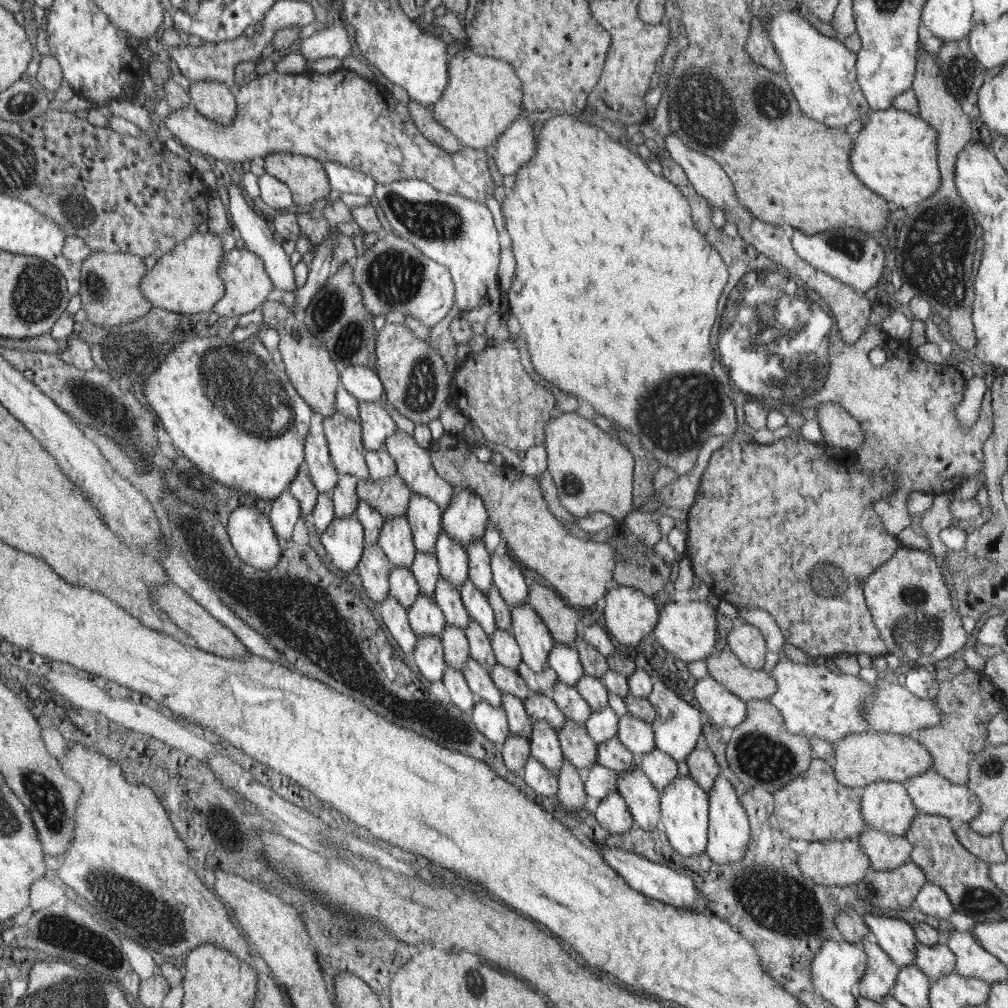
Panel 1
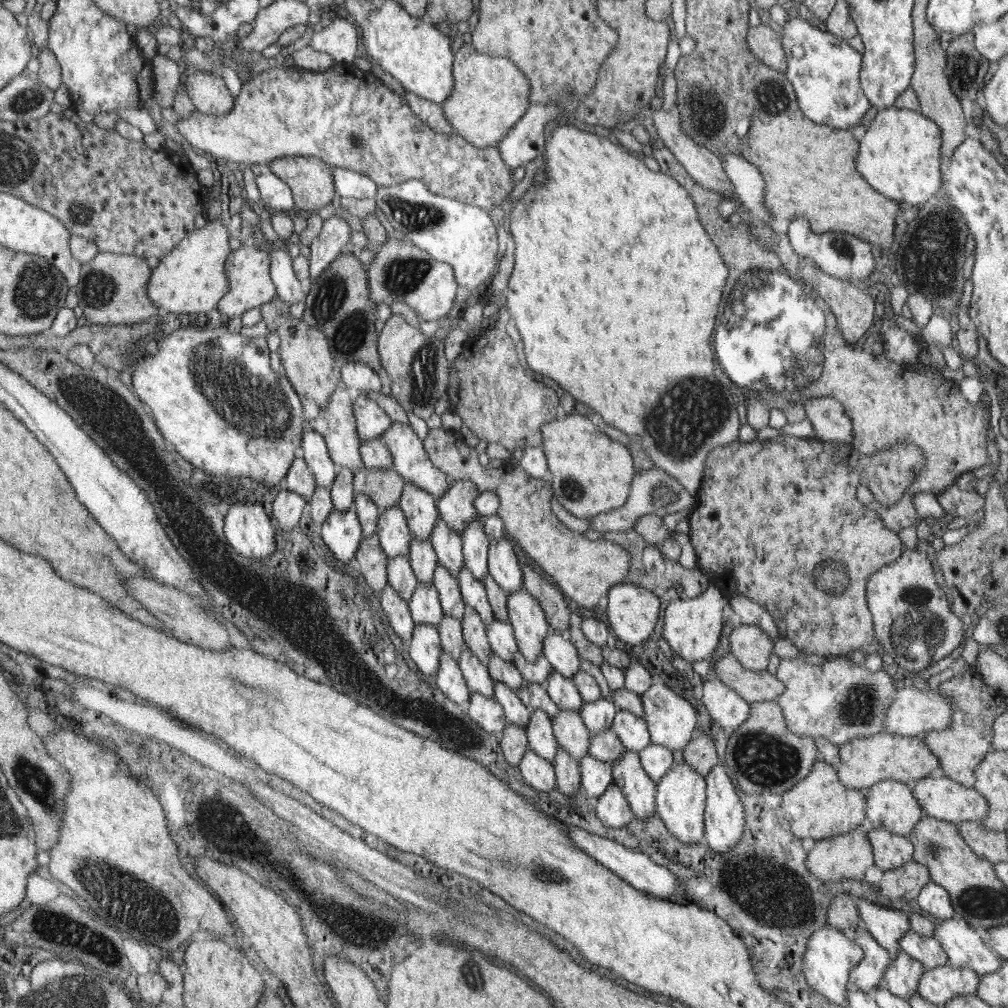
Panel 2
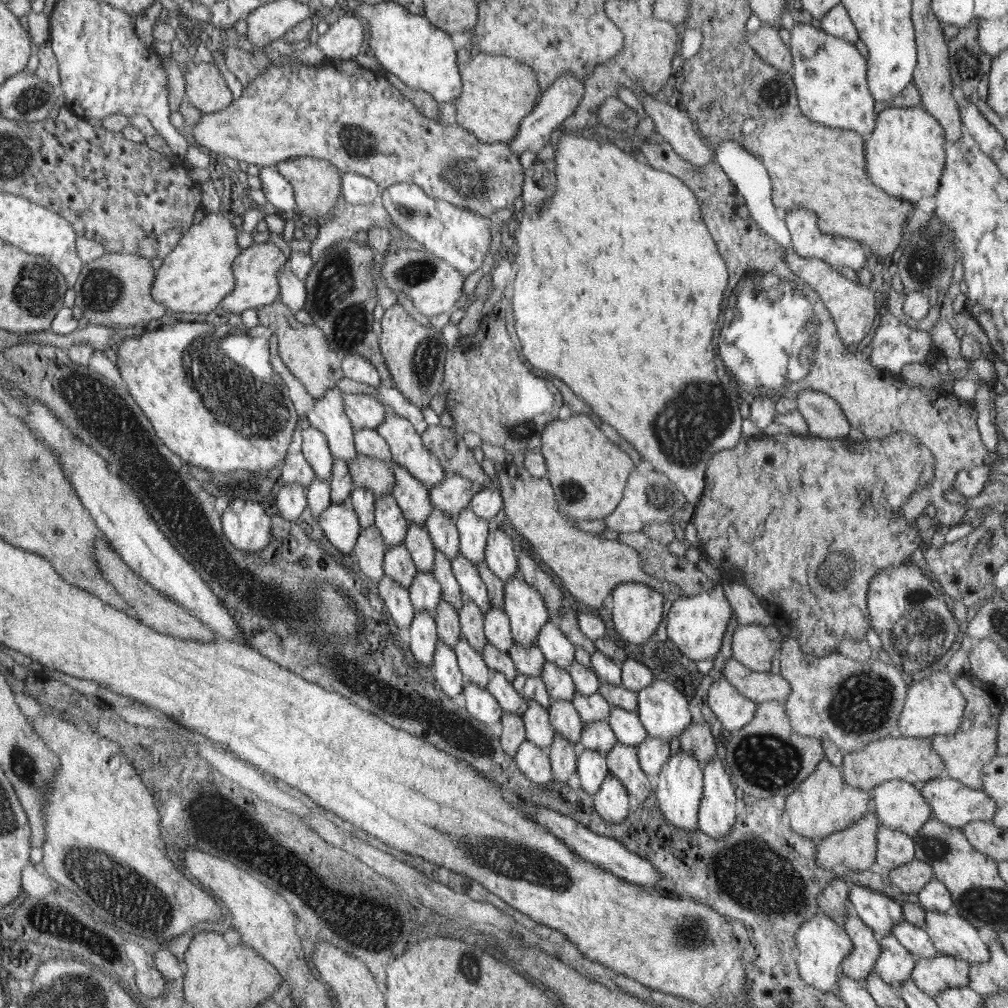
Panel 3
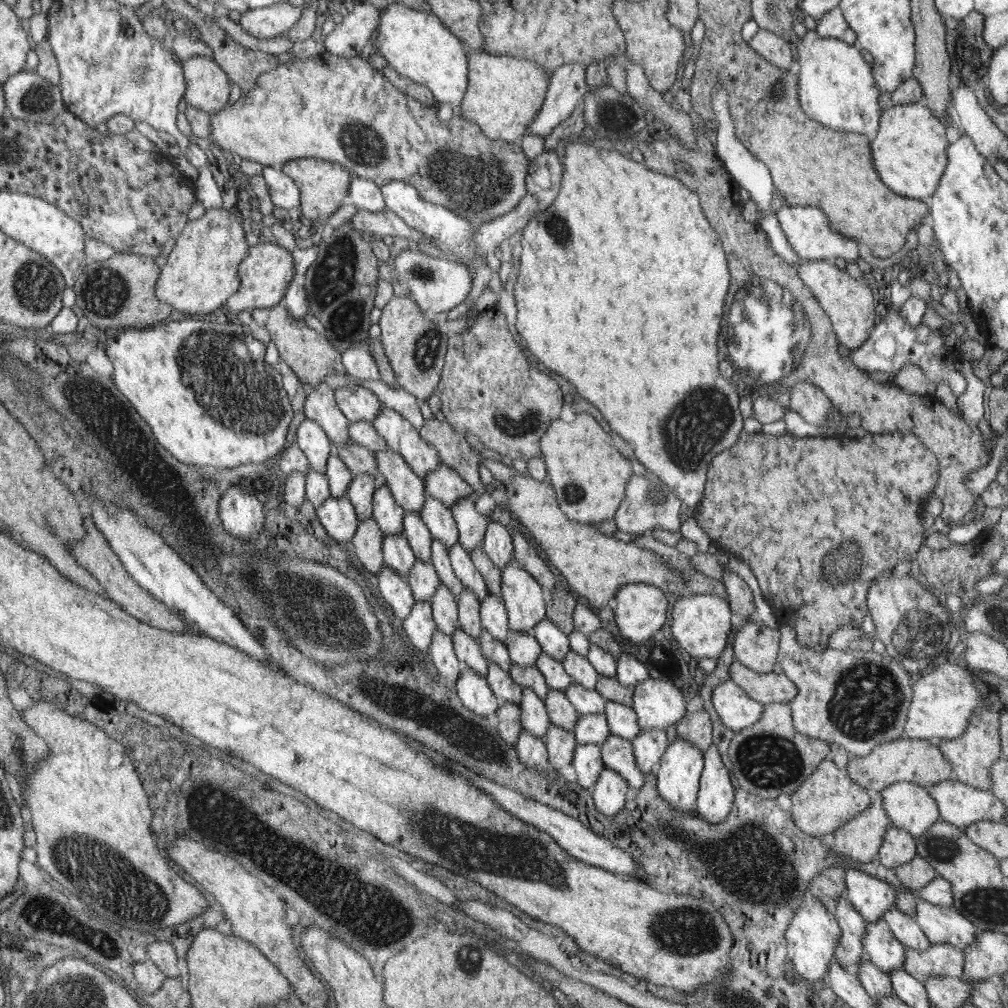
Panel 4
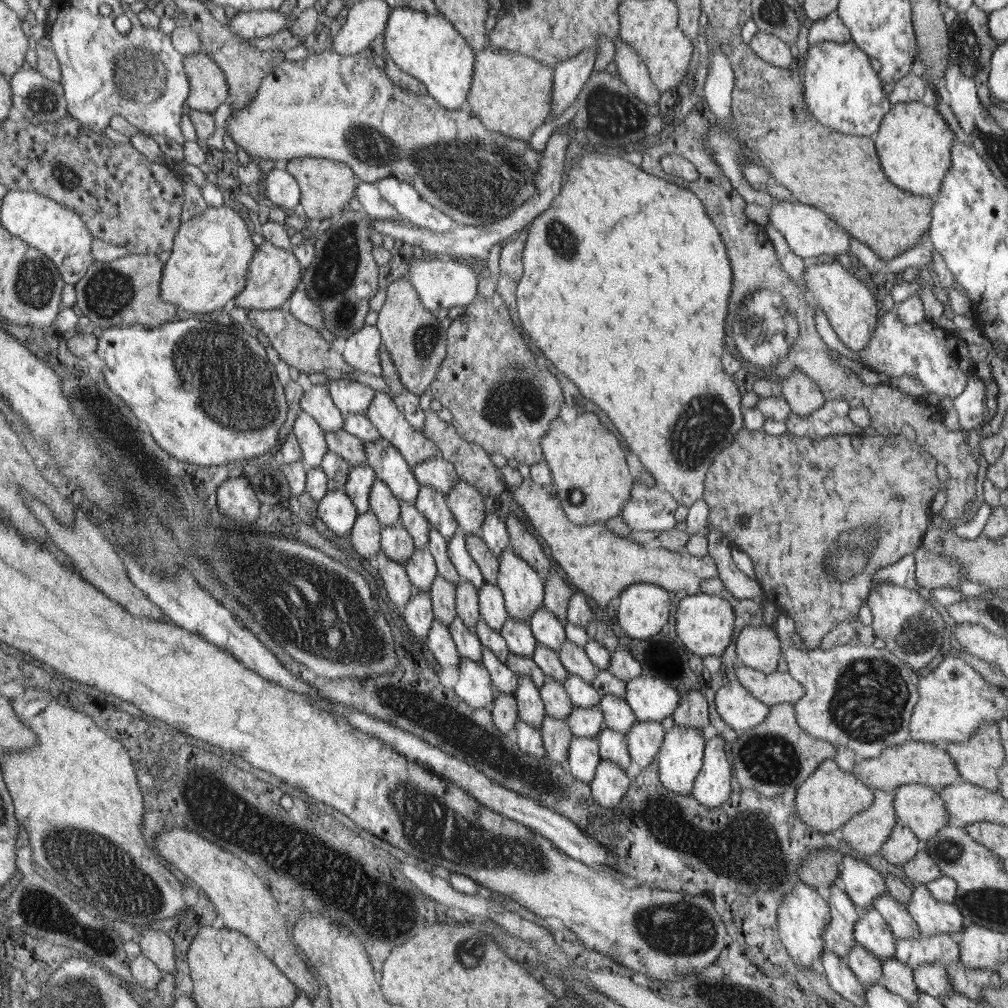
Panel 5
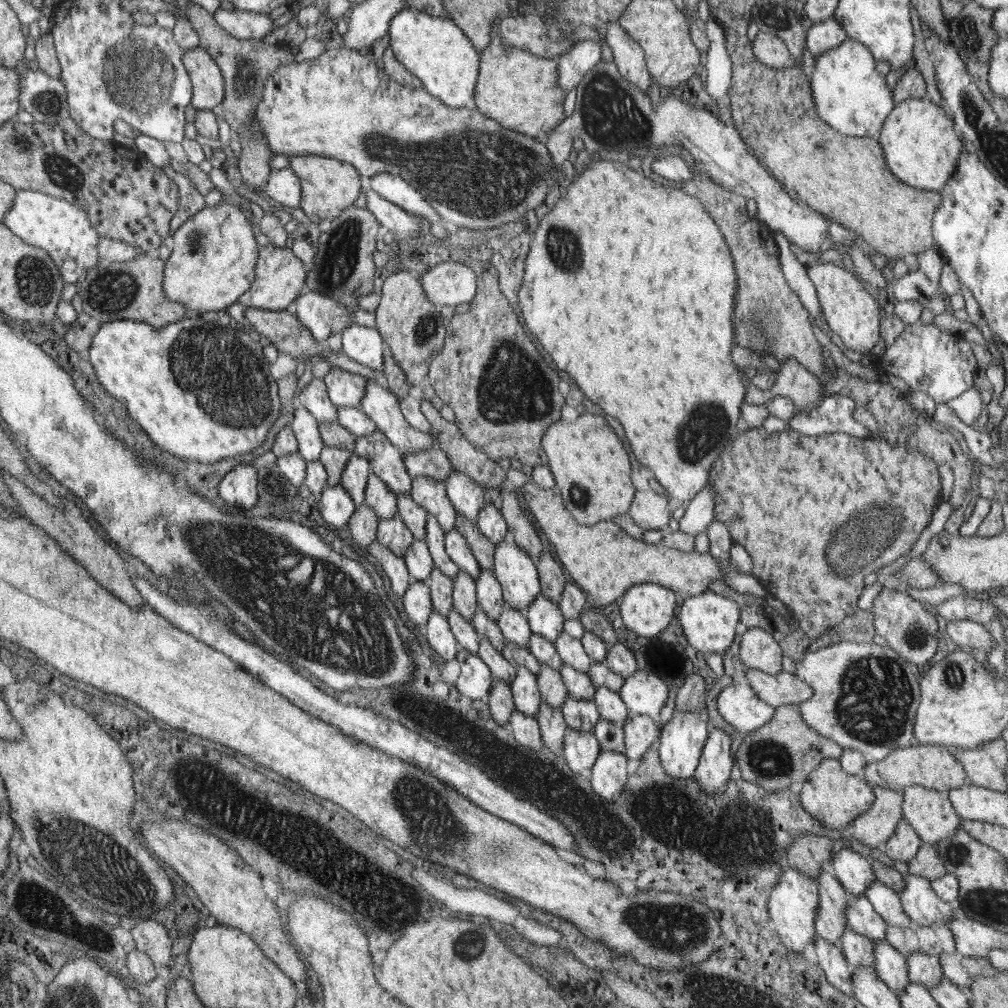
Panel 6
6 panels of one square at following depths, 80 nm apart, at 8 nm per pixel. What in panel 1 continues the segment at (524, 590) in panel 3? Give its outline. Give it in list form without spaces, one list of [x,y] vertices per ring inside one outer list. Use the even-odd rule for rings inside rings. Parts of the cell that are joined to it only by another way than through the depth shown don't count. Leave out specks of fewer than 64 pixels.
[[[529,603],[512,607],[510,631],[519,644],[524,664],[534,672],[544,672],[555,642],[535,608]]]

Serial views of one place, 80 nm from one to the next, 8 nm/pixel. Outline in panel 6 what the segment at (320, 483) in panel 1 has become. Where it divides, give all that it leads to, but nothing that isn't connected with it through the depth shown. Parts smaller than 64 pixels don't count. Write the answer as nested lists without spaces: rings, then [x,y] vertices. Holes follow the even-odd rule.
[[[296,406],[293,416],[291,429],[298,443],[297,450],[307,462],[319,460],[325,444],[316,417],[302,406]]]

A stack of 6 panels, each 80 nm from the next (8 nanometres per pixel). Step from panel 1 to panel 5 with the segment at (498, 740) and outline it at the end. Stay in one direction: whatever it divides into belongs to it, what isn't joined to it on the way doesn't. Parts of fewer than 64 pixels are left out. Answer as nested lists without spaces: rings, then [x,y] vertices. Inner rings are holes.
[[[459,657],[459,668],[456,694],[474,708],[490,708],[497,693],[483,664]]]

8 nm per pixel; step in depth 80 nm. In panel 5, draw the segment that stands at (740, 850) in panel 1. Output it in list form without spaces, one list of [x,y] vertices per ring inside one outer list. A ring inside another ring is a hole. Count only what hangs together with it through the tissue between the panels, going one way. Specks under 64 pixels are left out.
[[[716,735],[714,738],[706,742],[706,750],[704,750],[704,764],[702,764],[699,775],[695,778],[692,792],[694,792],[694,796],[697,796],[698,800],[702,800],[704,804],[708,804],[710,808],[716,808],[716,806],[724,804],[724,802],[728,800],[728,795],[731,794],[732,786],[730,786],[730,782],[735,781],[730,780],[730,776],[732,776],[732,774],[730,774],[730,762],[726,760],[726,752],[724,752],[724,739],[720,735]]]

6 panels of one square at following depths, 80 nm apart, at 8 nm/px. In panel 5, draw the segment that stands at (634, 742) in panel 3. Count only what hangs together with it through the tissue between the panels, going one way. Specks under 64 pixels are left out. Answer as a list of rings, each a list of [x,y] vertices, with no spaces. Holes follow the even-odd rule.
[[[613,694],[601,695],[598,707],[603,712],[604,724],[612,730],[626,734],[637,720],[628,703]]]

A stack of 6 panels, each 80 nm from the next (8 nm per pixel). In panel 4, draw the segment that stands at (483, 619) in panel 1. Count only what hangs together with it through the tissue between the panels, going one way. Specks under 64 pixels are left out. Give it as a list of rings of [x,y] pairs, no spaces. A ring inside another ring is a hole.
[[[459,541],[453,544],[449,550],[449,558],[455,572],[455,575],[460,579],[463,588],[468,588],[476,594],[478,602],[481,603],[486,596],[489,595],[487,586],[483,576],[478,572],[473,564],[469,554],[462,548],[462,543]]]

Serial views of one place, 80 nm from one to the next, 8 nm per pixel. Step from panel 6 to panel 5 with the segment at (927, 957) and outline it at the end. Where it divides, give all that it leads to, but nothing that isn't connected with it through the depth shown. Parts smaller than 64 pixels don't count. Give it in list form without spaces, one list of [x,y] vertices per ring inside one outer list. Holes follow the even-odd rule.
[[[924,963],[913,970],[913,979],[917,988],[942,1002],[942,997],[958,993],[951,980],[947,977],[947,970],[938,963]]]

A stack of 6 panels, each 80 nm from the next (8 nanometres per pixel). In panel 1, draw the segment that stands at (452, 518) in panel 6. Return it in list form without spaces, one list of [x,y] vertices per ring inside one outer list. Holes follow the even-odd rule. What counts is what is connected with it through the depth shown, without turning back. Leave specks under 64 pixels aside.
[[[443,529],[435,545],[435,557],[441,576],[461,591],[464,581],[469,578],[467,552],[460,546],[460,543],[454,542]]]

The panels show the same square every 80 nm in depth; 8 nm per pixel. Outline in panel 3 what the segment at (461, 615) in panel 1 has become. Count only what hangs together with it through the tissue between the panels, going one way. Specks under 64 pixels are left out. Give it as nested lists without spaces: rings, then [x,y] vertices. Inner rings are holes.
[[[435,550],[435,552],[434,566],[431,573],[436,577],[438,584],[440,584],[441,596],[459,612],[465,602],[465,598],[453,573],[451,561],[440,550]]]

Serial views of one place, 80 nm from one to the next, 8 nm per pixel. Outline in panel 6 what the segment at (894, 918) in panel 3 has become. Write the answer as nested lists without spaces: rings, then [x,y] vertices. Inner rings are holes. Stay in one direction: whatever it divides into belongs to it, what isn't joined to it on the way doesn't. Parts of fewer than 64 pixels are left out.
[[[837,846],[829,868],[848,894],[865,896],[867,886],[876,880],[871,861],[846,846]]]

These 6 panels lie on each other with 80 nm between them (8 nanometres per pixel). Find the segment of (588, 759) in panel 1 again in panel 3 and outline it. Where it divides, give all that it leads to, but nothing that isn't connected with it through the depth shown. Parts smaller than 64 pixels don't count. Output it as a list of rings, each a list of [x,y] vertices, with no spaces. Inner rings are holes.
[[[562,699],[552,700],[552,704],[547,711],[555,732],[580,749],[579,740],[584,722],[573,703]]]

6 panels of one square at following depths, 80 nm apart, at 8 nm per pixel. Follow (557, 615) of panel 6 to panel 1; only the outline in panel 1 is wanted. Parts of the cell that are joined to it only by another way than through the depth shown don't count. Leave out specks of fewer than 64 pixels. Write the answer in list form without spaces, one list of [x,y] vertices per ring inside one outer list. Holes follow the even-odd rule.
[[[555,643],[548,655],[548,665],[556,672],[558,679],[574,688],[578,680],[585,675],[579,652],[572,645]]]

